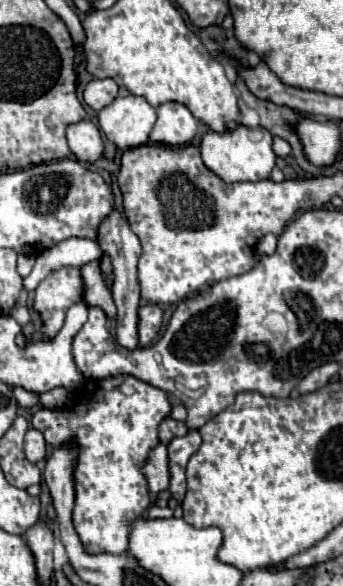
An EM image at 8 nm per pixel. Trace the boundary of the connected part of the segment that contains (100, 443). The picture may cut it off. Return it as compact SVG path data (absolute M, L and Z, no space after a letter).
M130 374L86 380L72 396L70 406L66 408L38 408L32 414L32 426L40 430L54 448L70 442L78 446L78 464L74 470L76 504L72 520L84 548L92 554L124 554L128 552L132 522L142 518L150 508L148 482L142 466L148 462L150 450L160 444L158 426L170 416L172 404L164 390Z

